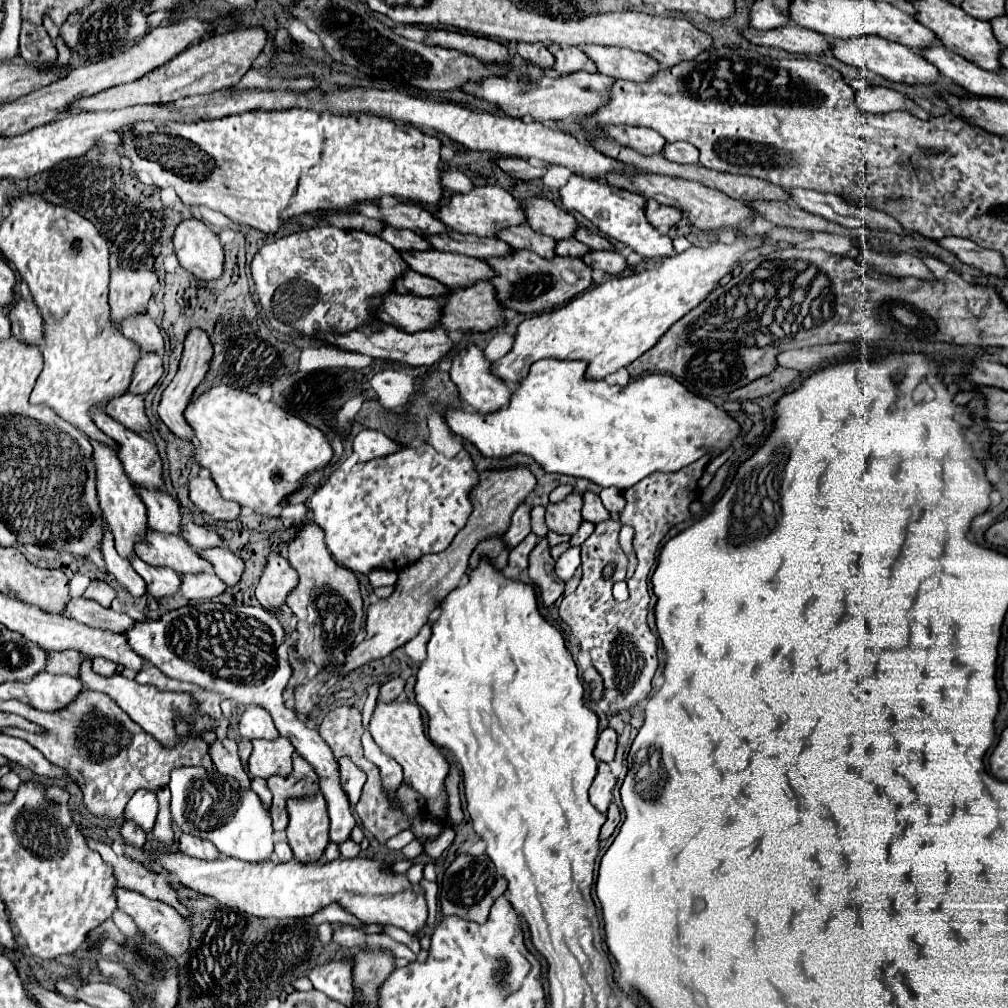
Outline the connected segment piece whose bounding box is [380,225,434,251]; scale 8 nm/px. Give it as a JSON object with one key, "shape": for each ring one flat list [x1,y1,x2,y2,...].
{"shape":[[386,227,386,231,380,233,380,237,390,243,396,251,428,251,428,249,434,249,424,237,420,237,418,233,412,233,412,231,398,231,394,227]]}

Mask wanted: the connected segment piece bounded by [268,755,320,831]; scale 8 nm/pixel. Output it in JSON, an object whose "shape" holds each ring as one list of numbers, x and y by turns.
{"shape":[[294,755,292,775,290,777,270,777,268,789,274,795,274,801,272,801,274,831,286,831,288,799,304,799,304,797,312,797,320,793,320,777,316,775,316,771,312,771,312,765,304,757]]}

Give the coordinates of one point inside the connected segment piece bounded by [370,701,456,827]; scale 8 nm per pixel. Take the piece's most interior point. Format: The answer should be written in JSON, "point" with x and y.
{"point":[398,729]}

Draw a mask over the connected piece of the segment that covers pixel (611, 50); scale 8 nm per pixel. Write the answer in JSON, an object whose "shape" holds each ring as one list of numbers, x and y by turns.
{"shape":[[588,45,586,55,598,65,600,73,610,75,614,79,646,83,660,71,660,65,640,51,628,51,622,47,604,47,604,45]]}

